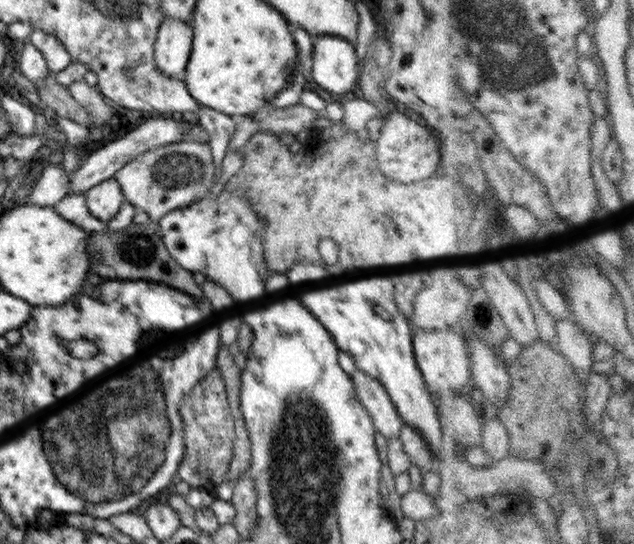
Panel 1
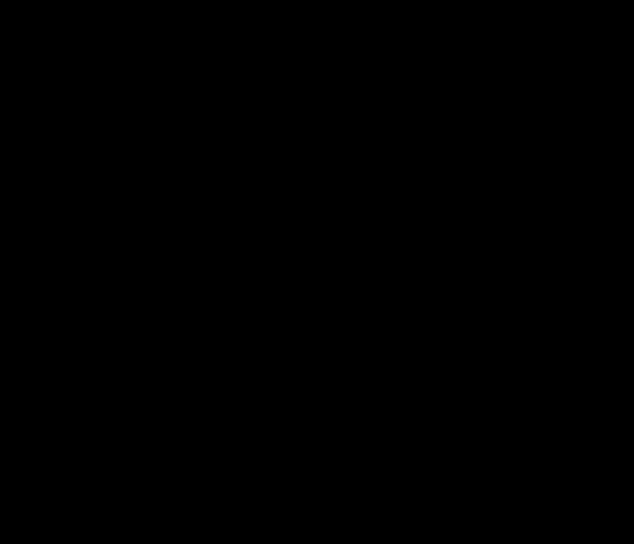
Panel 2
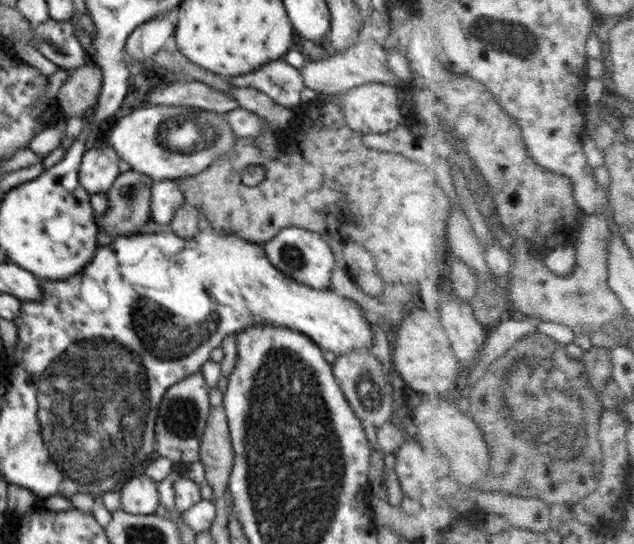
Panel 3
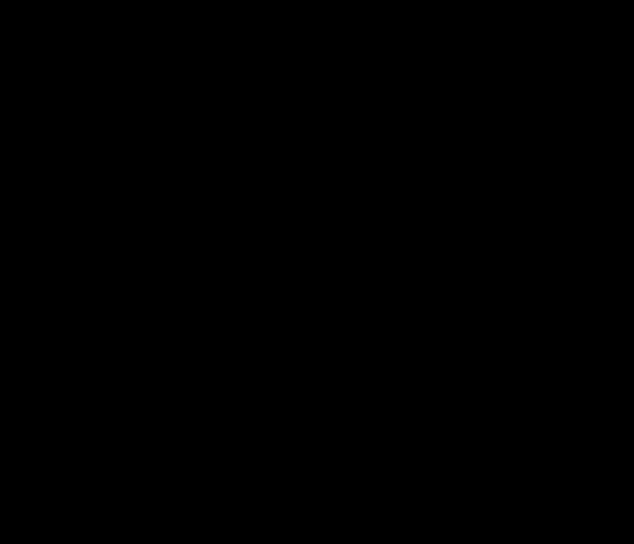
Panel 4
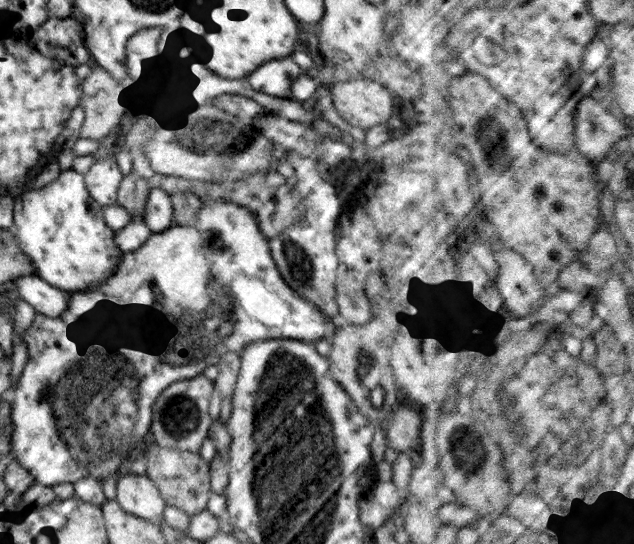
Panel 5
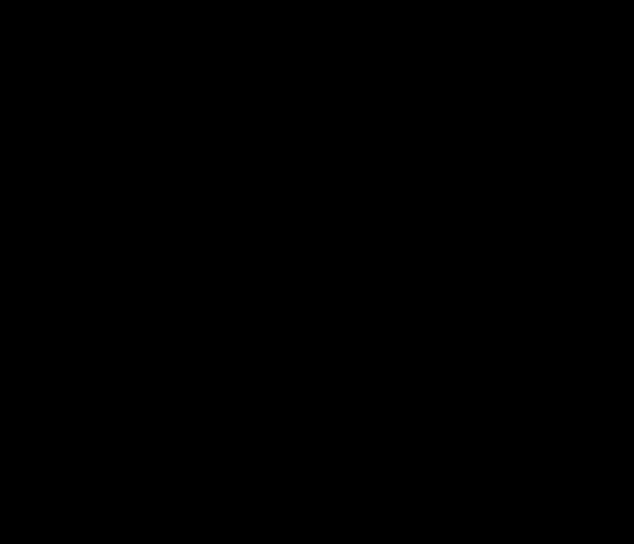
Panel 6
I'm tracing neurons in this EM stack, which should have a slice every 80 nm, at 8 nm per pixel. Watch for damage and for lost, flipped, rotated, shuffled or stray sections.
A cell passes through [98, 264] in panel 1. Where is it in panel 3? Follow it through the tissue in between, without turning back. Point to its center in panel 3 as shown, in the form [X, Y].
[129, 208]

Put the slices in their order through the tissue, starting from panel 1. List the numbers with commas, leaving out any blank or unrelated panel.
1, 3, 5

